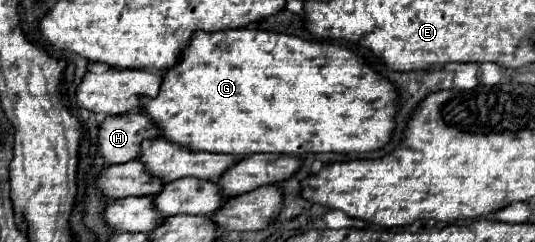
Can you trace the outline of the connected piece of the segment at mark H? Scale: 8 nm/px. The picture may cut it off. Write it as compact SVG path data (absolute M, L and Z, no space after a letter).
M130 111L124 115L106 115L98 127L96 149L98 149L98 155L106 159L106 163L126 163L126 161L136 159L140 153L140 143L152 137L158 137L158 129L140 111Z

